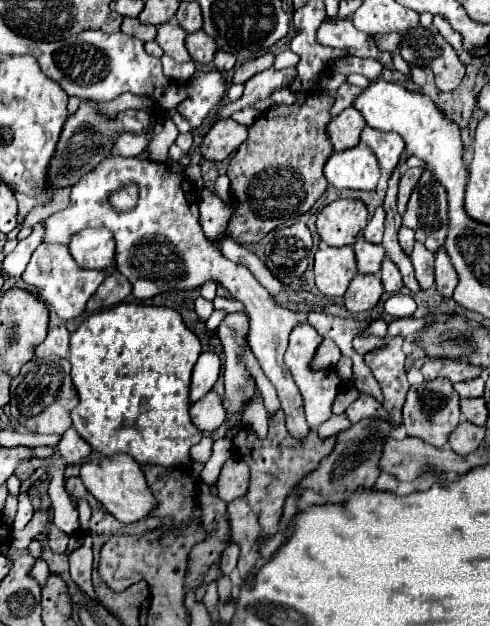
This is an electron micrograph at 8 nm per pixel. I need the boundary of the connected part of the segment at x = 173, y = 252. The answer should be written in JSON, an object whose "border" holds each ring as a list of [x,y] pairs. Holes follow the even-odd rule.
{"border":[[[103,159],[73,187],[67,209],[49,215],[43,221],[45,225],[43,241],[69,245],[71,235],[75,235],[81,229],[87,227],[111,229],[117,241],[117,271],[129,279],[133,287],[131,293],[137,299],[151,299],[161,293],[199,289],[207,281],[223,285],[223,289],[233,299],[239,299],[249,311],[251,321],[249,347],[257,357],[265,377],[277,389],[289,435],[295,439],[305,439],[311,429],[305,421],[303,397],[299,395],[297,385],[283,363],[283,353],[287,349],[291,329],[297,323],[305,323],[307,313],[291,311],[287,307],[277,305],[273,297],[267,293],[267,289],[251,275],[247,267],[231,263],[221,255],[221,251],[215,245],[211,245],[205,239],[197,217],[199,217],[197,195],[193,193],[189,179],[183,173],[173,171],[167,163],[155,163],[147,159]],[[127,183],[137,185],[139,191],[137,205],[129,211],[117,211],[115,207],[111,207],[109,197],[113,191],[127,187]]]}

